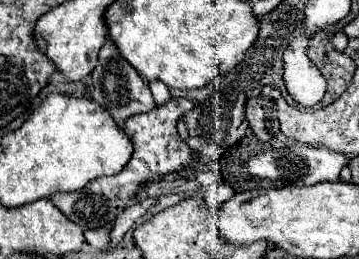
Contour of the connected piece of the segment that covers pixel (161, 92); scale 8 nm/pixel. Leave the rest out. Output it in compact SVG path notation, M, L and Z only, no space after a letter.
M154 81L154 85L150 85L150 91L152 91L152 95L154 95L154 99L156 99L158 105L164 105L166 101L172 99L172 97L170 97L170 91L168 91L166 85L162 85L160 81Z

